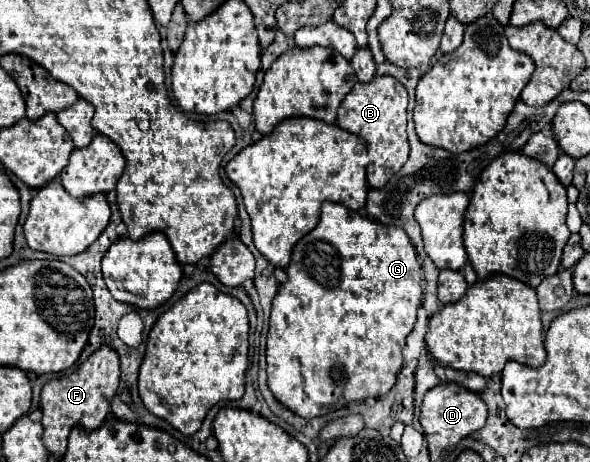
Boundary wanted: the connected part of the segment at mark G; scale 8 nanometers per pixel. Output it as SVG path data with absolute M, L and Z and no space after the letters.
M324 201L318 225L306 233L292 251L290 265L286 267L286 283L280 285L274 301L272 301L272 315L270 315L270 331L266 343L266 363L268 363L268 387L272 389L274 397L288 409L292 409L300 417L318 417L330 411L340 409L348 401L362 401L364 397L380 397L386 395L392 385L396 383L396 375L402 369L402 349L406 345L406 337L416 323L416 311L422 303L422 283L420 283L420 263L404 229L396 229L392 225L380 225L360 213L344 207L342 203Z

